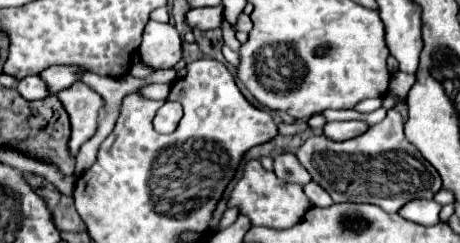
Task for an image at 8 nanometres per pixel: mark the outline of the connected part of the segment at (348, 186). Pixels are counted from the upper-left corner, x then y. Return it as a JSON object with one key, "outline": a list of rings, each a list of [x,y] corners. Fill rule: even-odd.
{"outline":[[[388,110],[380,124],[346,142],[334,142],[324,134],[310,136],[298,148],[296,158],[310,172],[312,180],[328,190],[338,204],[376,204],[386,212],[398,212],[406,202],[414,198],[432,198],[442,188],[442,178],[436,168],[404,138],[402,116],[396,110]]]}

